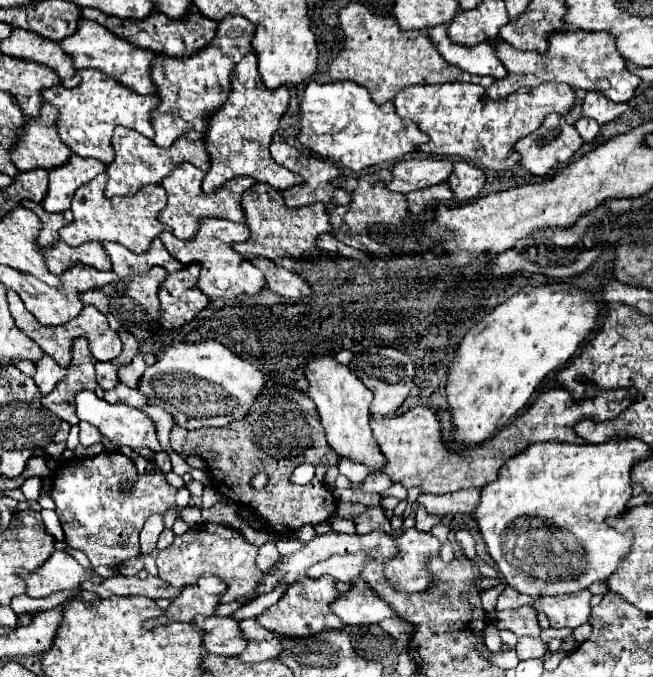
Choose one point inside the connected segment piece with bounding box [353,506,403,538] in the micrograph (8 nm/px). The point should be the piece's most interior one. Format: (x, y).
(373, 518)

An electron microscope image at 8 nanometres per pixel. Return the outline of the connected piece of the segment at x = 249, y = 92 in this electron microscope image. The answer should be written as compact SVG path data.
M249 52L231 74L231 92L225 104L215 110L207 118L205 128L205 146L207 154L211 158L209 172L203 178L203 190L205 194L215 192L223 182L239 176L251 176L257 182L267 182L277 190L287 190L295 184L301 184L303 178L299 174L289 172L287 168L279 166L271 154L269 144L271 136L279 126L281 116L287 112L289 104L289 90L287 86L279 86L275 90L269 90L257 72L257 58L255 52Z

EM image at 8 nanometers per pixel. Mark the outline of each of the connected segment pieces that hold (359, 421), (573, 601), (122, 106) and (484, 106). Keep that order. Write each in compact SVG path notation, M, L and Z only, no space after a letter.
M321 356L319 360L311 360L303 374L309 382L307 396L315 402L317 412L321 416L321 424L327 434L327 442L331 448L345 458L351 458L355 462L363 462L373 470L379 470L383 466L383 454L379 452L379 446L373 438L371 426L369 426L369 404L373 400L371 390L365 388L365 384L343 364L339 364L333 356Z
M579 590L575 594L561 596L543 596L533 602L533 610L547 614L553 628L577 628L589 622L591 592Z
M83 68L83 70L77 70L77 74L81 76L79 86L65 88L59 84L53 88L45 88L41 92L43 100L51 102L59 110L55 126L57 126L59 138L71 152L75 152L83 158L89 156L103 164L109 164L113 158L111 134L113 134L115 126L127 126L127 128L133 128L133 130L145 134L147 138L153 138L153 126L151 126L149 112L159 104L159 98L155 94L153 96L135 94L133 90L119 86L119 82L115 82L113 78L99 74L99 70Z
M447 82L445 84L433 85L411 85L405 86L403 90L399 90L399 94L395 96L393 104L395 110L401 118L409 118L413 120L421 132L425 132L431 140L429 146L425 146L423 150L429 148L429 154L443 154L443 156L461 156L461 160L467 160L473 166L479 168L489 168L489 170L509 170L513 164L519 162L519 156L515 154L513 146L521 136L527 136L531 132L535 132L543 118L551 112L557 114L567 114L573 106L575 106L575 92L571 90L571 86L563 86L559 82L545 82L541 86L535 86L527 92L515 92L511 94L507 100L489 100L483 98L483 88L475 86L475 84L467 84L467 82Z

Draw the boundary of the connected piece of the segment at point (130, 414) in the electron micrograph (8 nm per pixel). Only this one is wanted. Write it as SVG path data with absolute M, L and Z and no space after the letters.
M91 390L79 392L75 402L77 402L77 418L83 420L83 422L93 424L95 428L99 428L99 432L109 442L113 442L115 446L119 446L119 448L121 446L129 446L129 448L143 448L143 446L147 446L147 448L151 448L155 452L161 450L161 446L157 442L157 436L155 436L155 426L153 426L151 418L147 414L143 414L141 410L125 406L125 404L109 404L107 400L97 398L95 392L91 392Z

